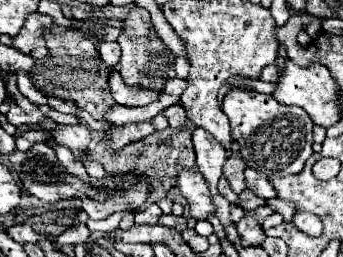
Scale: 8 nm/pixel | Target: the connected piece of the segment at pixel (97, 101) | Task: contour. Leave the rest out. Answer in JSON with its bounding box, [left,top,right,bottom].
[29,30,115,120]

